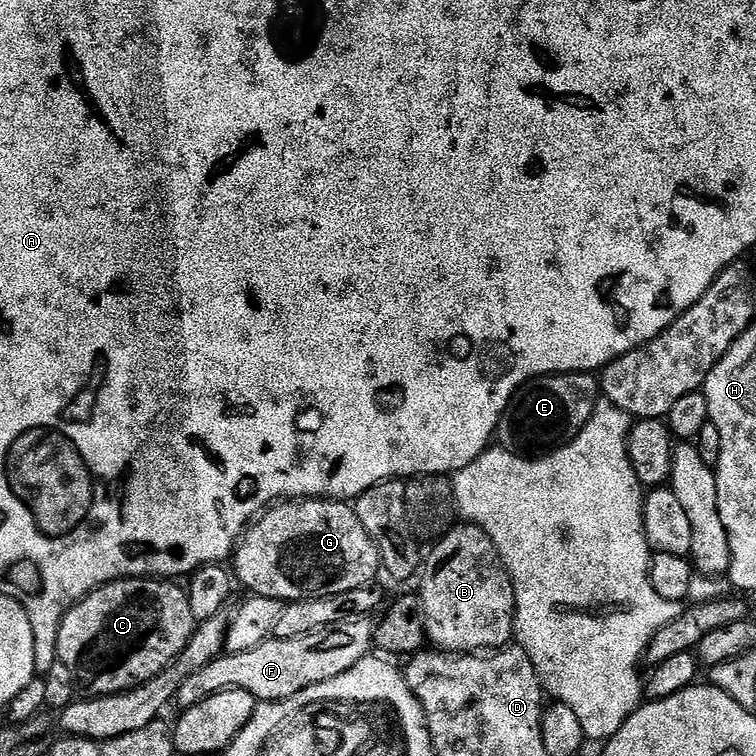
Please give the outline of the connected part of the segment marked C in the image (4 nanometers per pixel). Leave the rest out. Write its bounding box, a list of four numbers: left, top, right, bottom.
[56,578,198,698]

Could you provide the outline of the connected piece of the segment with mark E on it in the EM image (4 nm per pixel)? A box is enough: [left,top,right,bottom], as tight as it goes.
[495,372,601,458]

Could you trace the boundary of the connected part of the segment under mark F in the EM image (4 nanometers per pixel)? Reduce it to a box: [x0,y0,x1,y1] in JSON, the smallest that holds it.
[175,619,374,709]

